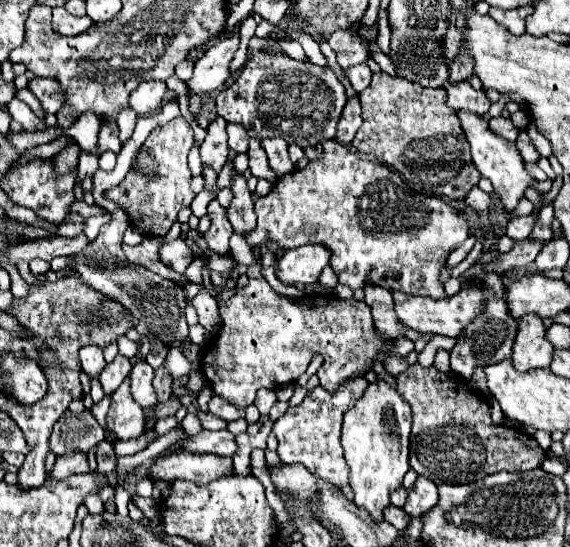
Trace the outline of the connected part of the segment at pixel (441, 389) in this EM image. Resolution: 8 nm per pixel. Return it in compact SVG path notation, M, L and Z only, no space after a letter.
M415 362L395 380L397 392L405 396L413 410L409 464L417 474L433 480L437 486L471 484L499 470L533 470L547 458L533 436L517 428L493 424L487 398L453 372L439 372L435 366L423 368Z

